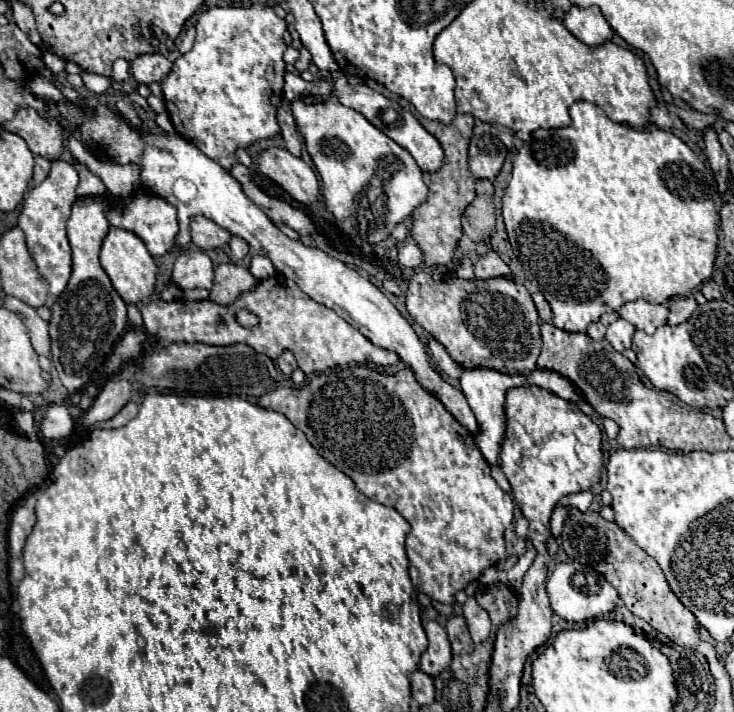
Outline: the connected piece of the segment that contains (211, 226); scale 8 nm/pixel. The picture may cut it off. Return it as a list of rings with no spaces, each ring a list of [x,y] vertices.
[[[204,216],[190,218],[190,234],[192,234],[192,242],[202,250],[224,246],[230,240],[228,230],[220,228],[218,224],[214,224],[212,220],[208,220]]]

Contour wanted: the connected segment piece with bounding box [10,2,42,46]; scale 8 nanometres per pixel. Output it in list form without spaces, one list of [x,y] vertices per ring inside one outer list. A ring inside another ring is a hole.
[[[12,2],[10,6],[12,6],[12,12],[14,12],[16,26],[30,38],[30,42],[34,42],[36,46],[40,46],[42,40],[38,36],[38,30],[36,30],[36,24],[34,24],[34,16],[30,14],[30,8],[22,6],[22,2]]]

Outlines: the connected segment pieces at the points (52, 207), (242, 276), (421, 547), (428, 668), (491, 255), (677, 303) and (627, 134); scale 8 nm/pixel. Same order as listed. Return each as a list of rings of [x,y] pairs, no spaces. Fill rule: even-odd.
[[[64,160],[54,162],[48,178],[26,194],[20,216],[18,216],[18,226],[26,234],[26,244],[28,244],[32,260],[38,266],[38,274],[46,280],[48,292],[54,296],[58,296],[66,288],[70,272],[72,272],[70,244],[66,238],[66,220],[76,200],[76,192],[74,192],[76,186],[78,186],[78,172],[74,170],[74,166]]]
[[[220,264],[216,268],[214,286],[210,290],[210,300],[218,304],[232,304],[242,292],[252,290],[258,284],[258,280],[250,274],[248,268],[242,268],[238,264]]]
[[[350,366],[350,368],[334,368],[334,370],[326,370],[322,374],[316,374],[312,376],[310,382],[306,382],[302,388],[278,388],[274,392],[268,392],[264,394],[258,404],[262,408],[272,408],[280,414],[284,414],[296,428],[300,428],[310,444],[324,456],[328,458],[338,470],[342,470],[344,474],[348,474],[356,488],[366,494],[368,498],[384,504],[384,506],[390,506],[394,510],[398,510],[404,520],[410,524],[410,534],[406,536],[406,554],[408,554],[408,560],[410,560],[410,578],[412,578],[412,584],[418,592],[424,592],[428,594],[432,600],[438,600],[438,602],[446,602],[446,604],[454,604],[454,594],[458,590],[464,590],[470,582],[474,582],[482,570],[486,570],[488,566],[494,566],[496,562],[500,560],[506,560],[506,542],[504,542],[504,530],[512,524],[514,520],[514,504],[512,504],[512,498],[510,494],[506,494],[496,482],[494,478],[490,476],[490,466],[488,462],[482,458],[480,450],[476,448],[474,444],[474,438],[472,434],[460,426],[454,416],[442,406],[442,402],[428,394],[414,378],[414,372],[410,368],[404,368],[400,370],[398,374],[382,374],[378,370],[372,370],[368,366]]]
[[[428,620],[424,624],[424,630],[428,636],[428,650],[422,654],[420,670],[430,676],[436,676],[442,670],[446,670],[446,666],[450,664],[450,658],[452,658],[450,642],[446,636],[446,630],[436,620]]]
[[[486,238],[484,240],[484,246],[486,246],[486,254],[482,254],[476,264],[474,264],[474,272],[476,272],[476,278],[492,278],[492,276],[510,276],[510,268],[504,264],[504,260],[492,250],[492,244],[490,240]]]
[[[686,296],[686,298],[674,298],[670,302],[670,316],[668,316],[668,324],[674,326],[674,324],[682,324],[690,318],[690,314],[696,310],[696,300],[692,296]]]
[[[578,100],[570,106],[572,124],[566,128],[556,130],[536,130],[532,132],[530,142],[526,142],[518,154],[514,156],[514,170],[512,180],[502,196],[502,218],[506,224],[506,232],[514,250],[514,256],[524,268],[526,280],[534,280],[540,284],[540,292],[552,306],[554,324],[568,332],[586,332],[586,328],[596,322],[602,314],[620,310],[622,304],[632,300],[646,300],[650,304],[664,304],[668,298],[684,296],[696,290],[702,282],[710,280],[714,258],[716,258],[716,244],[718,244],[718,212],[714,206],[714,196],[718,192],[714,172],[672,132],[660,128],[646,128],[636,130],[626,124],[612,122],[606,112],[586,100]]]

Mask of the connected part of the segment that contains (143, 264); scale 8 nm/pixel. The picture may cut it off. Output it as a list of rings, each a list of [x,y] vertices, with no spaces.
[[[112,226],[102,242],[100,264],[106,270],[106,274],[110,276],[116,292],[122,296],[122,300],[126,304],[130,304],[130,302],[138,304],[152,294],[154,282],[156,282],[156,262],[154,262],[152,254],[148,252],[148,248],[144,246],[144,242],[134,232]]]

